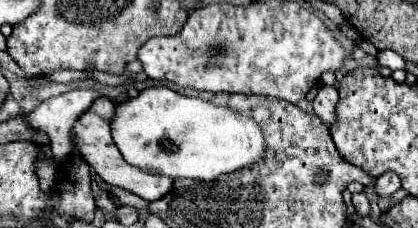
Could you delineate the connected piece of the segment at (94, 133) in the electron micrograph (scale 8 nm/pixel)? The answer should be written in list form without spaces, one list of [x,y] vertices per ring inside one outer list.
[[[98,98],[88,112],[82,114],[80,122],[76,122],[76,126],[72,128],[74,136],[76,136],[76,144],[80,148],[80,154],[84,156],[84,160],[94,168],[94,172],[108,184],[112,186],[120,186],[140,198],[144,198],[146,202],[156,202],[160,198],[164,198],[164,194],[168,194],[168,190],[172,190],[172,178],[168,176],[160,176],[160,174],[152,174],[152,172],[146,172],[146,170],[140,170],[140,168],[132,168],[132,164],[128,164],[118,146],[114,144],[112,140],[112,118],[114,118],[114,102],[108,100],[108,98]]]

